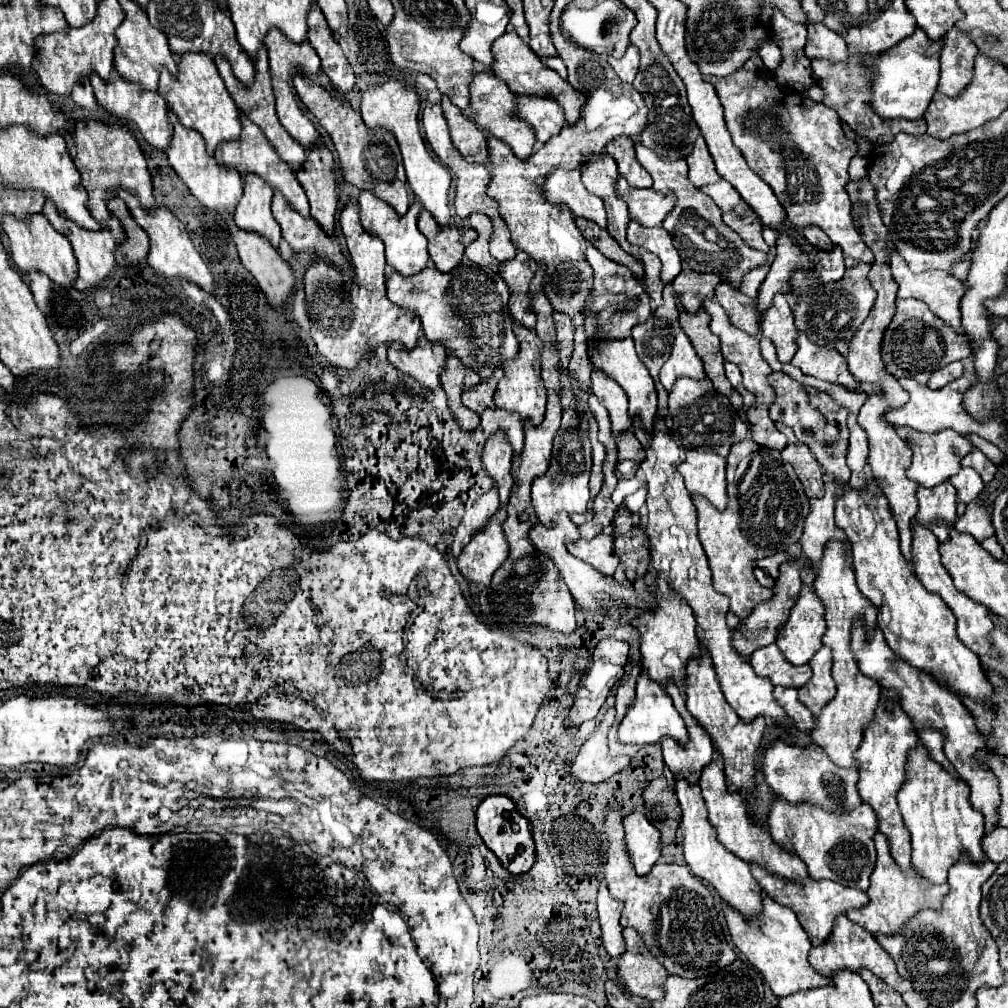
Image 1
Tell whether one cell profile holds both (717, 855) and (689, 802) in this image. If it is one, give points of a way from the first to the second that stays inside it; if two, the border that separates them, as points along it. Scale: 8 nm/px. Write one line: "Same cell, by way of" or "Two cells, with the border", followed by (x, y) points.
Same cell, by way of (691, 834)

